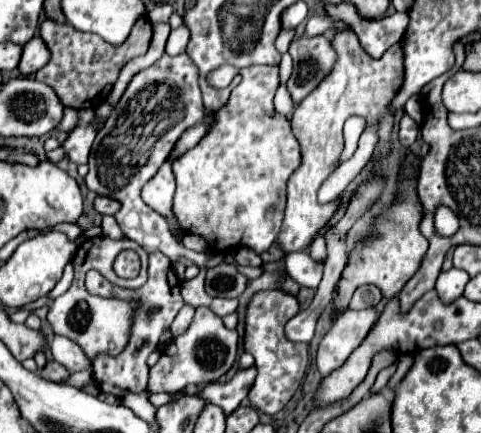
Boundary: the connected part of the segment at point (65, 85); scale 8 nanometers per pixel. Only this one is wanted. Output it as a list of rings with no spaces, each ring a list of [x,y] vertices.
[[[45,19],[39,25],[39,37],[45,41],[51,59],[43,69],[37,71],[37,81],[47,83],[65,107],[97,109],[111,93],[111,87],[115,85],[121,67],[133,57],[147,53],[151,43],[151,23],[147,19],[139,19],[123,45],[111,45],[99,35],[83,33],[71,25],[61,25],[51,19]]]

